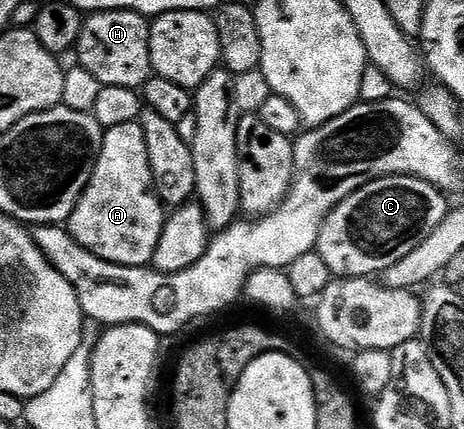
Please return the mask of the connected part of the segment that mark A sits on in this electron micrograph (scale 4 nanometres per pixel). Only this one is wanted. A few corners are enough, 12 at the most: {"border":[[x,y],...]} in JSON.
{"border":[[175,122],[104,130],[66,229],[102,260],[148,266],[196,173]]}

